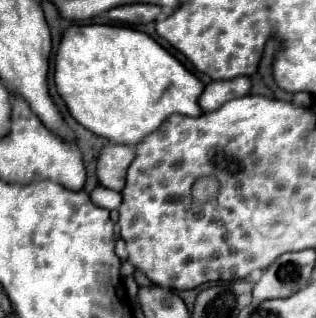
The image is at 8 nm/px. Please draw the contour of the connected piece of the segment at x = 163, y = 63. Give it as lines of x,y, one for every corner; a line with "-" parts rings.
69,26
57,48
53,78
71,116
113,144
139,144
175,112
183,116
201,114
197,108
197,98
203,92
199,78
151,36
127,26

